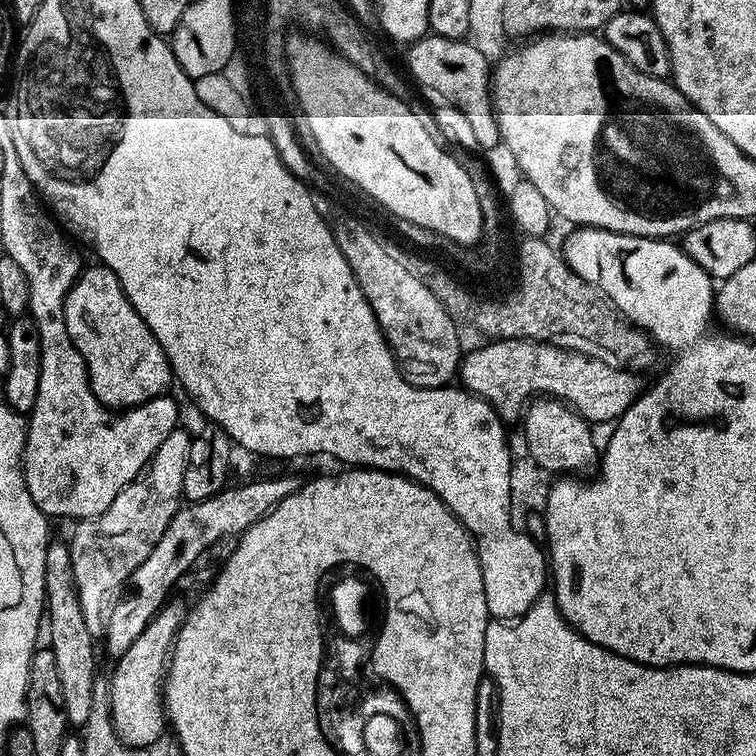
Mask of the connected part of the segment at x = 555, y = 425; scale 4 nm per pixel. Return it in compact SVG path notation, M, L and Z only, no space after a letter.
M536 398L529 403L523 417L524 424L524 444L528 447L527 455L532 458L534 463L545 469L549 474L580 474L587 468L595 469L598 464L598 444L592 437L594 432L593 425L589 424L575 408L567 405L562 400L555 398Z

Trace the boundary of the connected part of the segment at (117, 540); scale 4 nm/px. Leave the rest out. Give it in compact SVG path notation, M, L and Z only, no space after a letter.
M177 426L170 434L166 434L166 442L158 446L151 464L136 477L130 486L106 506L106 510L97 516L91 516L79 521L72 532L69 550L72 555L72 565L74 566L74 582L78 590L78 602L82 606L82 618L86 618L86 627L90 629L93 638L100 638L104 635L104 628L108 624L108 613L112 611L112 605L116 603L118 597L125 591L126 585L132 580L134 570L146 562L146 557L150 555L150 550L158 546L158 538L166 534L174 514L182 507L184 500L184 475L186 474L186 462L190 454L192 436L183 432L183 427Z

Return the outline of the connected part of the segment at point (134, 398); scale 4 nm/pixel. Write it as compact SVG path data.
M93 263L93 268L85 267L77 275L72 288L64 299L64 316L66 330L73 340L74 346L82 354L84 365L88 371L88 381L98 402L109 410L127 410L145 404L155 396L163 396L169 391L168 387L174 384L172 367L150 326L142 322L138 310L126 298L120 289L118 278L114 270L104 267L103 264Z

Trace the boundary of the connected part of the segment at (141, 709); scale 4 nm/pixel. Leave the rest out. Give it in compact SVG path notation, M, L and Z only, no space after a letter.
M175 598L169 599L164 607L156 613L155 618L138 634L134 646L126 650L116 661L116 669L112 672L112 685L108 688L106 703L112 711L114 730L118 738L131 748L151 749L152 744L160 740L160 735L166 732L166 713L162 685L172 651L189 609Z

